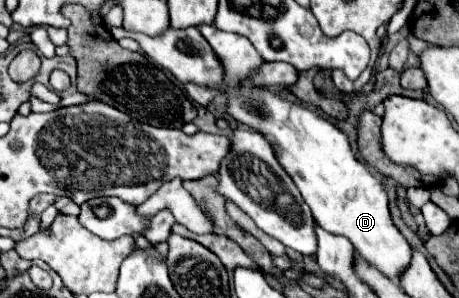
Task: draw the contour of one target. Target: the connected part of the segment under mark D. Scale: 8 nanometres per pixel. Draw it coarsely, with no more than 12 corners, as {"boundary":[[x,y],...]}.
{"boundary":[[242,35],[220,55],[226,113],[262,133],[322,229],[392,281],[412,247],[388,195],[332,121],[236,85],[264,63]]}

